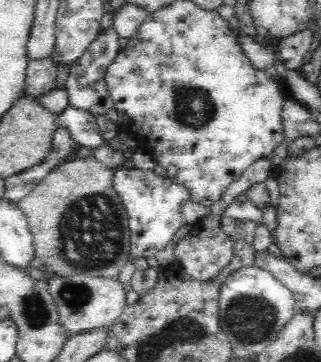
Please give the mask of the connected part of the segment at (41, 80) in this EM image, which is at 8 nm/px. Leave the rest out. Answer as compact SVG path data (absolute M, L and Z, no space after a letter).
M50 57L32 61L27 64L24 90L27 96L36 100L49 95L56 89L56 65L50 61Z

